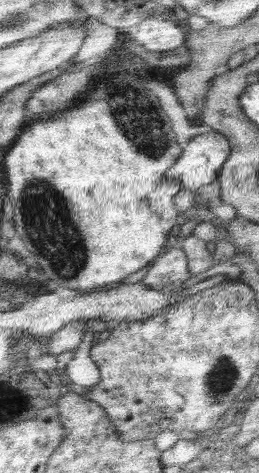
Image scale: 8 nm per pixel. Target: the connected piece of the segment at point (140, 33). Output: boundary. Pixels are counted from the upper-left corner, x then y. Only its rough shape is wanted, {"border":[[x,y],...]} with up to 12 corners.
{"border":[[155,16],[132,26],[134,48],[153,54],[184,44],[178,22]]}

